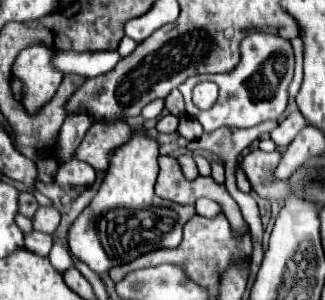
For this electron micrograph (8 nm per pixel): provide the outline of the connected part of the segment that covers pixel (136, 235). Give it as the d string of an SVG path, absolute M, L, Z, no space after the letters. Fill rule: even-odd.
M133 132L133 138L123 150L115 150L97 196L69 226L67 242L71 254L83 260L93 272L103 274L113 266L123 266L153 250L179 246L187 220L181 216L181 206L165 202L153 192L159 170L157 156L157 142Z

